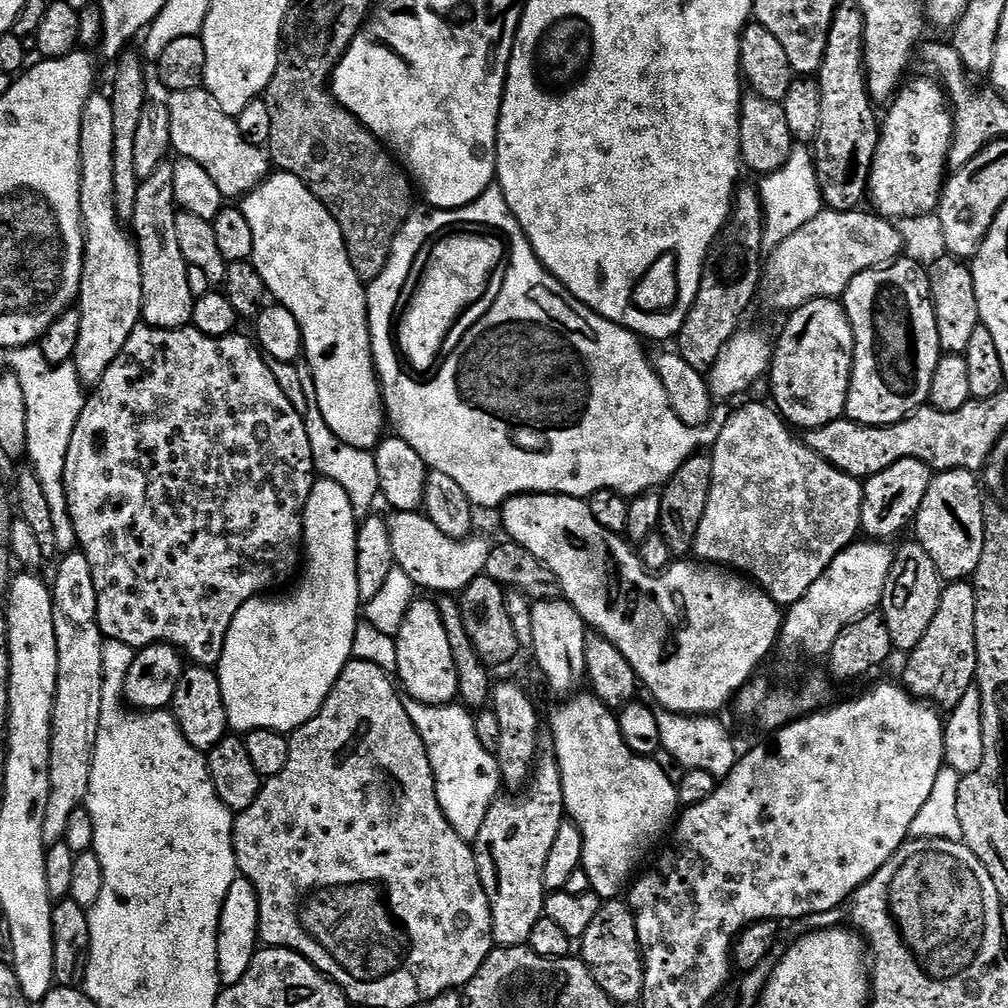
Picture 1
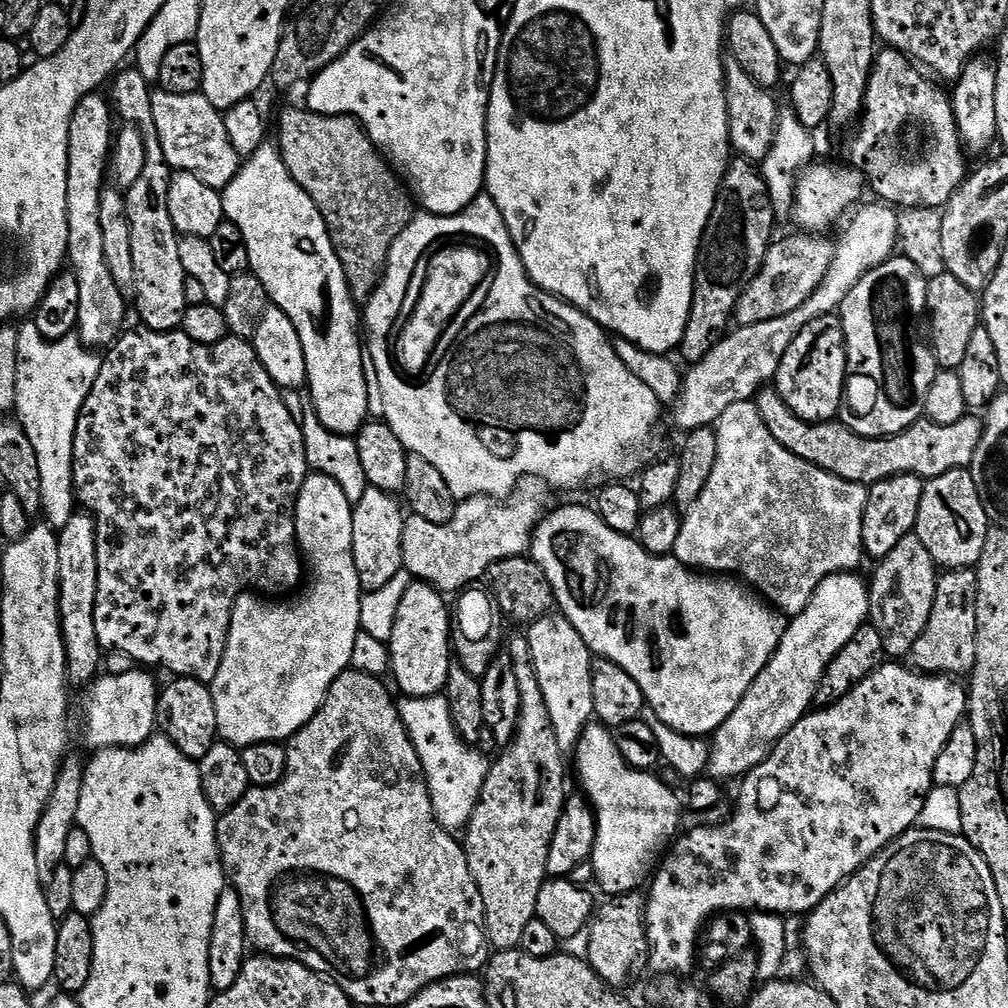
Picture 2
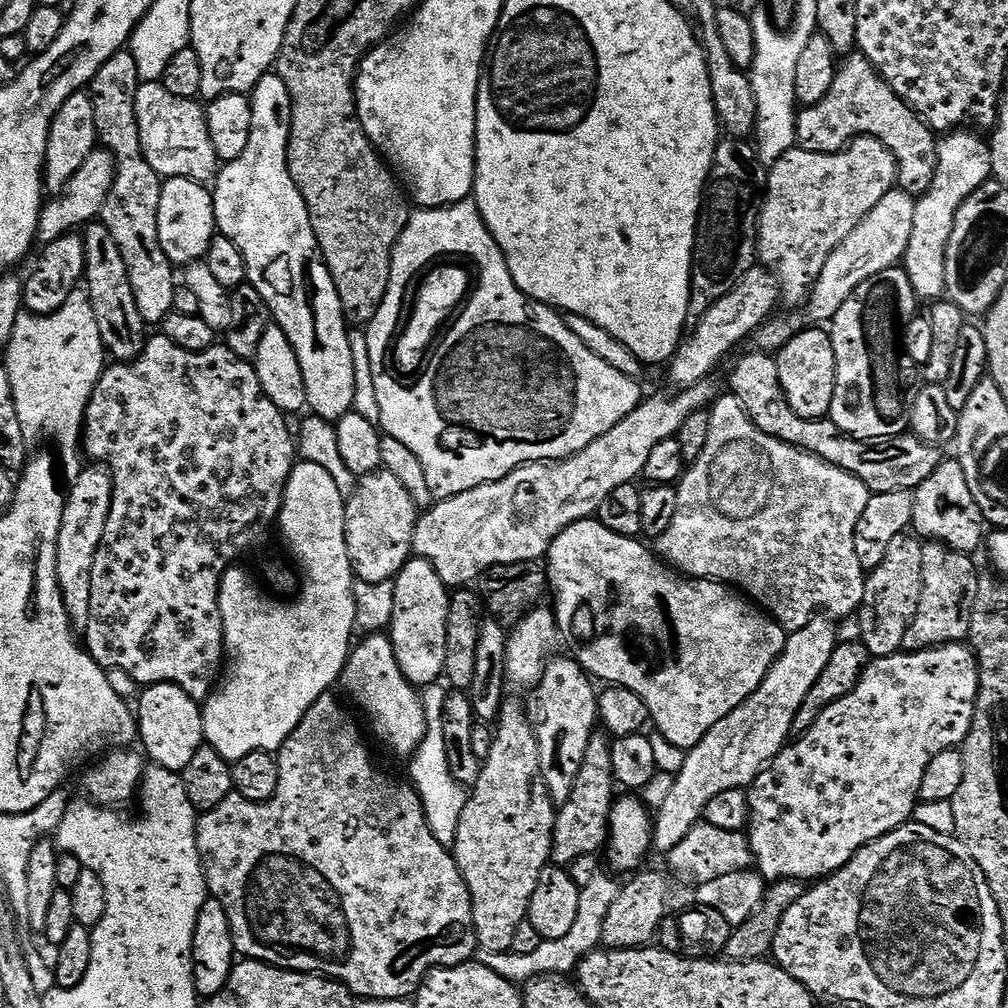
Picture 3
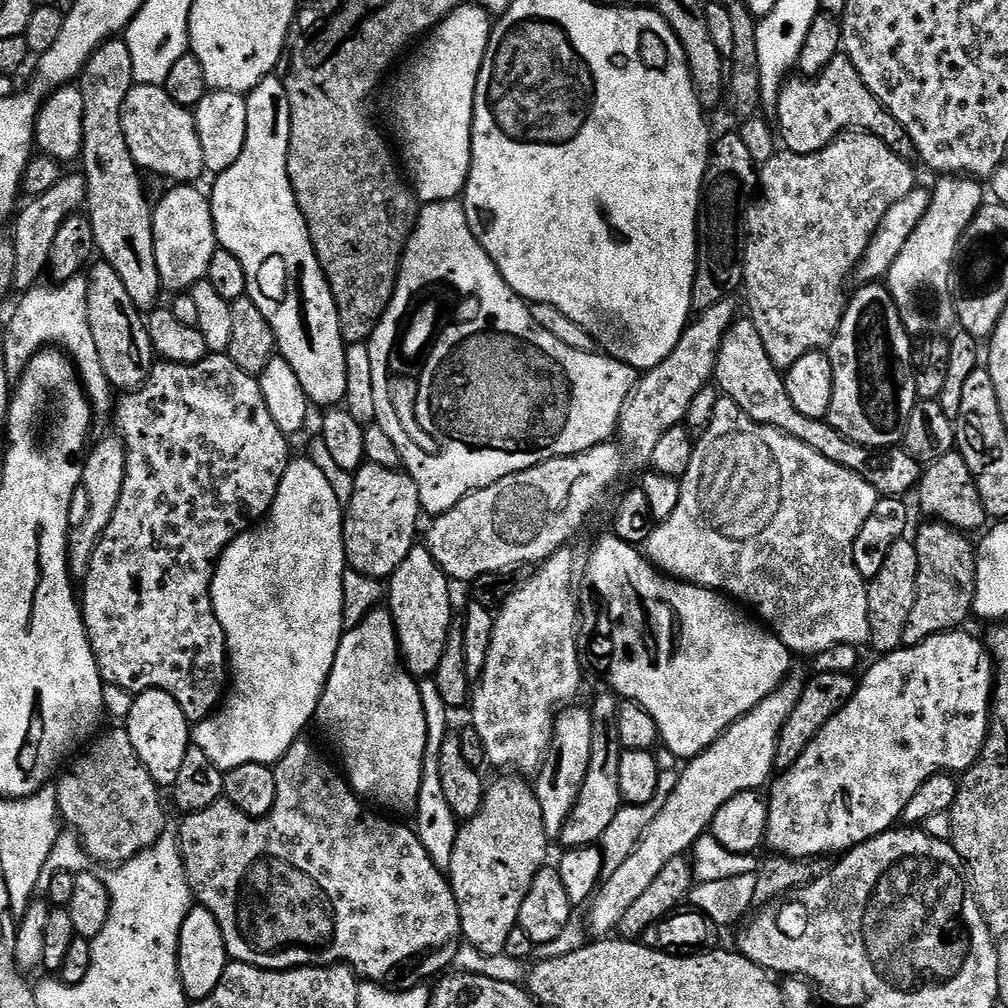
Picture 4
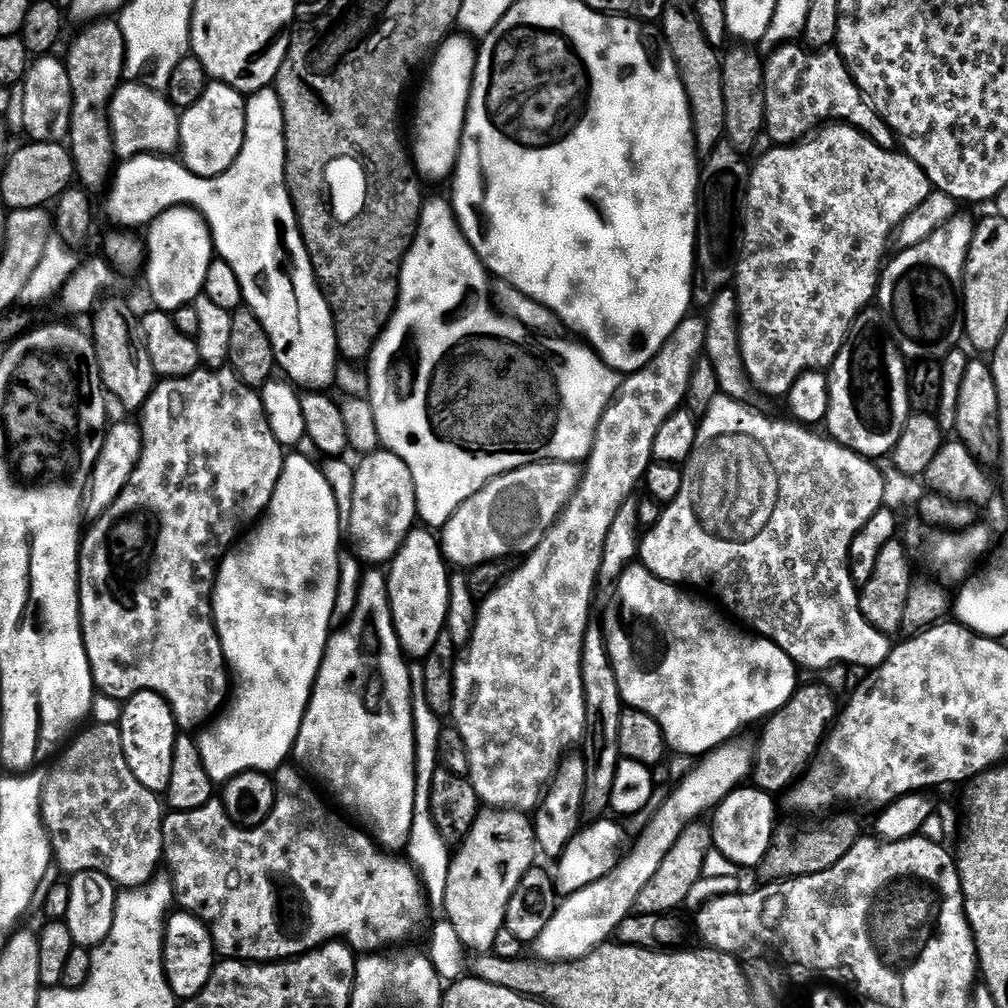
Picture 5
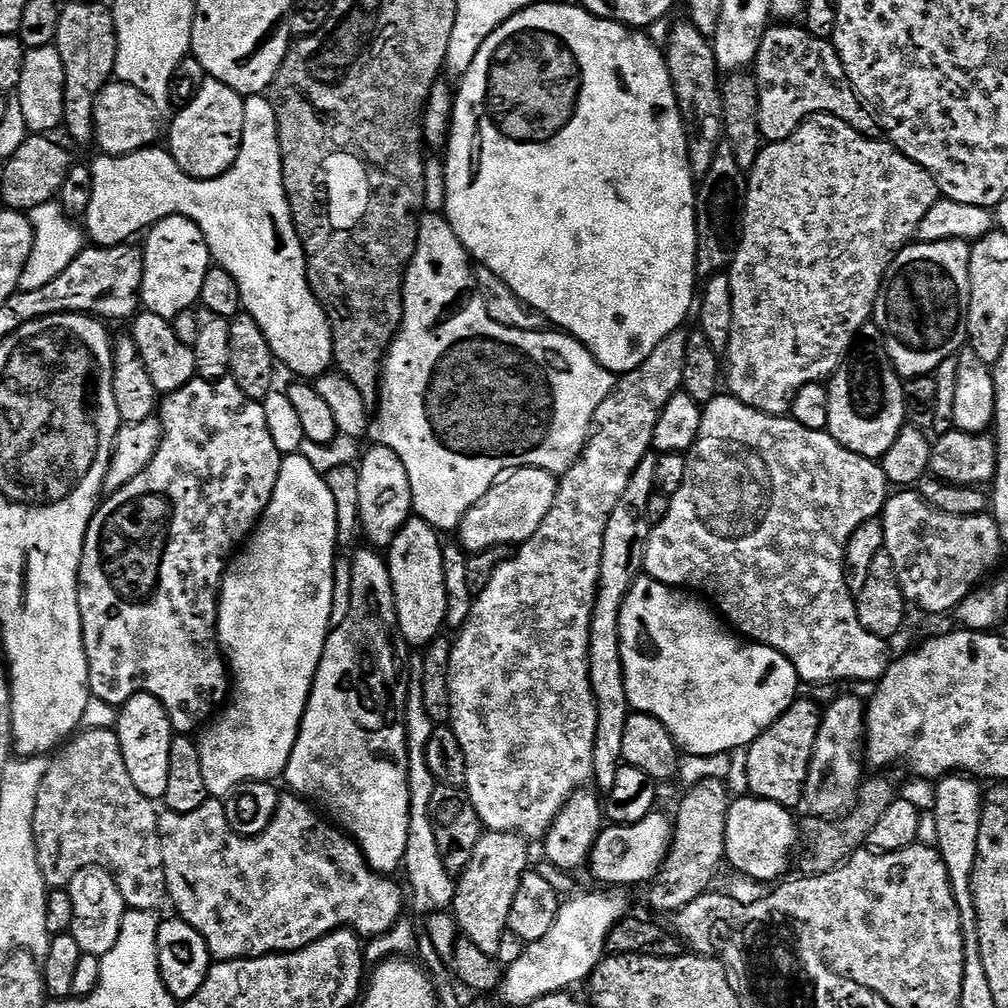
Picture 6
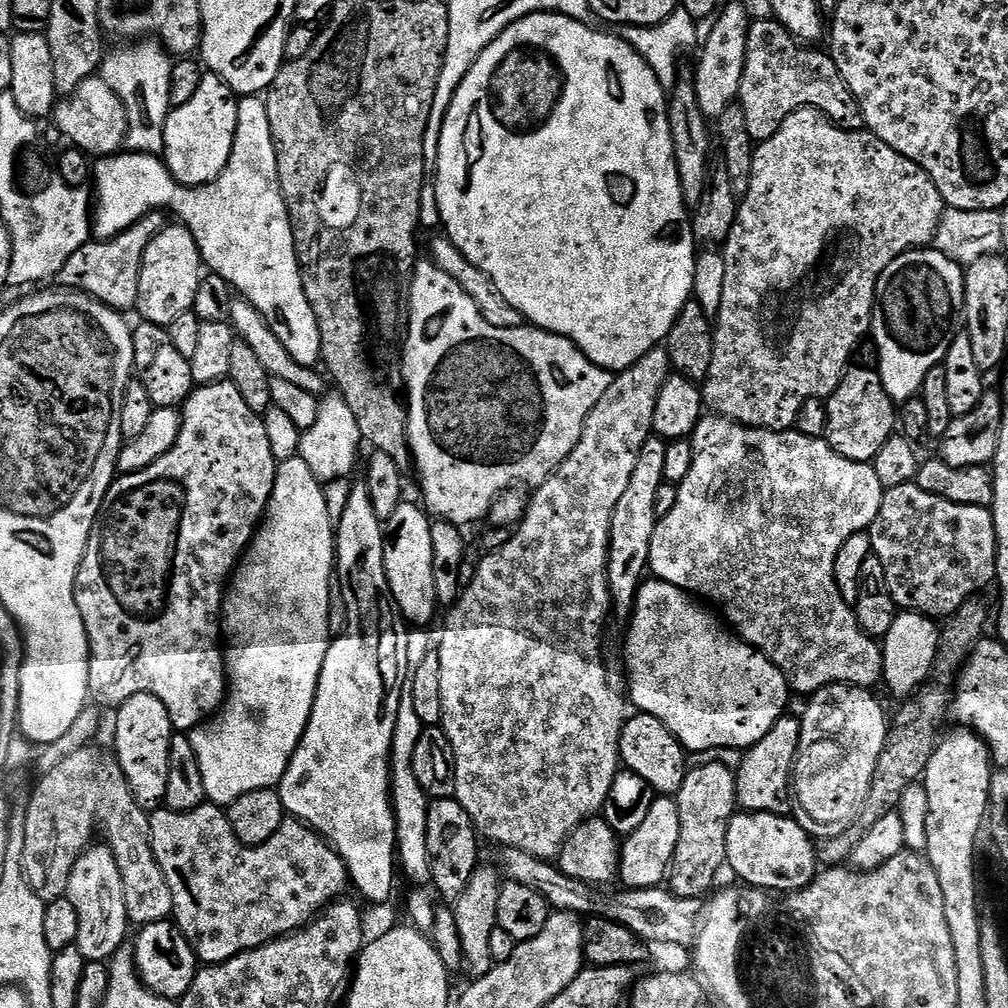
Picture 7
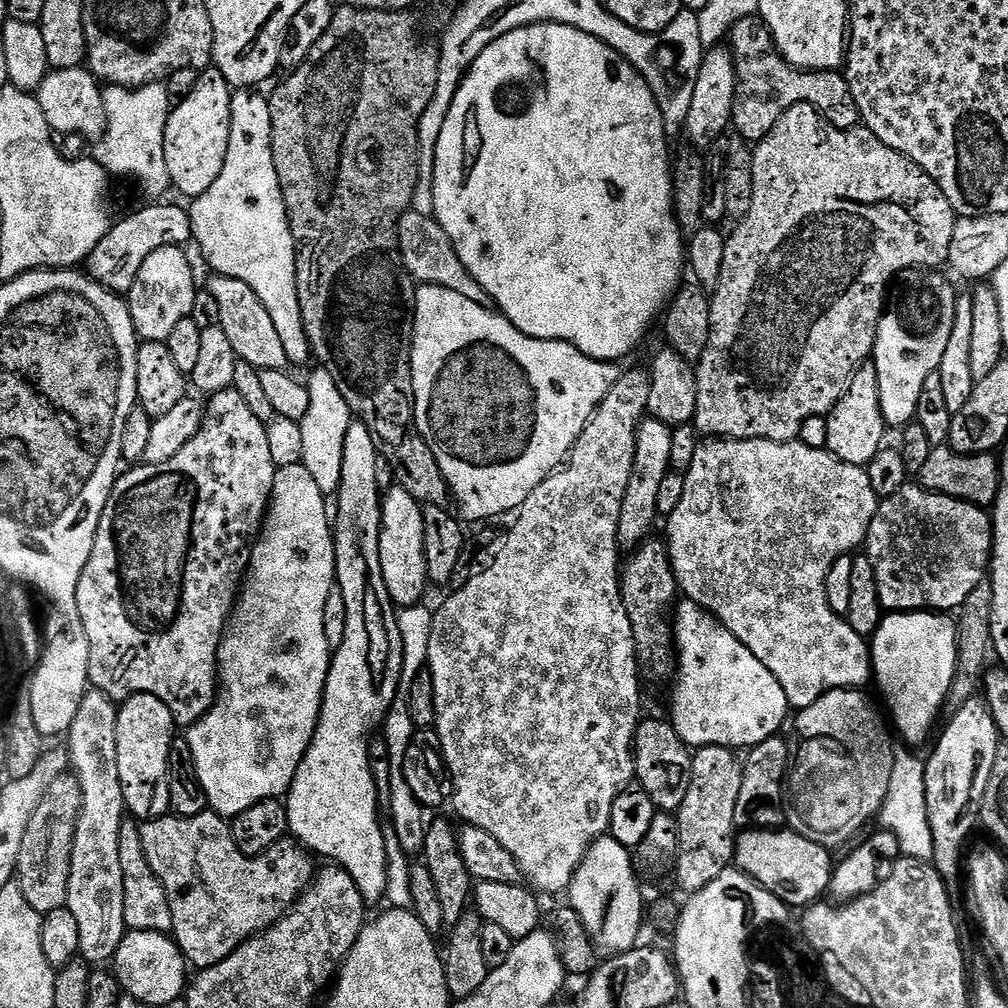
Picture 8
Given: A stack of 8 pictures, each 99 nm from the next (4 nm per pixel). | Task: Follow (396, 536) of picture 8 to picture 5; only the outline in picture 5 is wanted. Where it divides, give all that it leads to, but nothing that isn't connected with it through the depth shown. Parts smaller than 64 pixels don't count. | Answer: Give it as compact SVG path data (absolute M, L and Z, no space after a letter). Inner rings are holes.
M424 526L417 527L409 533L400 551L390 561L386 572L388 601L392 607L392 621L405 657L428 656L430 650L434 650L438 638L445 632L448 622L448 599L452 593L448 571L450 568L444 559L439 539Z

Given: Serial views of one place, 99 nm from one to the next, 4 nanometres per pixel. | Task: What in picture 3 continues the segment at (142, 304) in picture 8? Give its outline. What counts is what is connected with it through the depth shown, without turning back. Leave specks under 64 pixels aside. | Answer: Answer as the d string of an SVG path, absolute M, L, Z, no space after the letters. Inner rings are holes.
M167 177L161 185L158 212L159 241L169 261L187 266L201 261L217 233L212 192L201 181Z

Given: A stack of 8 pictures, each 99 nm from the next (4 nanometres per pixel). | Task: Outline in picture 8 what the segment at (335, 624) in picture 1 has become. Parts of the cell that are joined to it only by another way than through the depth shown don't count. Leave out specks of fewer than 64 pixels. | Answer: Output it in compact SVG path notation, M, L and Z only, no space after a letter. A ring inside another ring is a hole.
M304 463L285 468L277 467L268 515L264 518L264 527L256 543L252 545L252 557L248 563L248 571L242 581L238 599L231 609L224 630L224 639L220 641L220 649L216 655L218 665L216 703L198 723L187 729L186 739L194 754L194 766L198 770L202 790L206 790L208 808L225 818L238 816L264 800L275 800L287 793L294 774L310 746L312 736L316 732L316 724L320 720L320 704L324 701L324 683L328 677L330 663L330 649L326 642L326 598L330 598L330 590L336 584L336 541L334 530L326 522L325 497L325 492L318 490L318 482L314 482L314 477L310 475L310 470L306 470Z

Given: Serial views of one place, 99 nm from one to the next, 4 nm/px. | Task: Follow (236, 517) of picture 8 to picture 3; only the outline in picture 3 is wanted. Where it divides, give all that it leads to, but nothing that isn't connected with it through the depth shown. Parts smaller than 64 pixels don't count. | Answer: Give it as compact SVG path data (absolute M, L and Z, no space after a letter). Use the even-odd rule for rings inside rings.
M163 334L149 335L144 351L137 360L116 362L105 367L88 403L82 433L83 451L87 455L89 452L96 459L93 461L107 465L112 474L110 518L106 522L106 534L102 534L98 554L94 558L90 622L82 634L88 655L101 668L126 670L141 686L176 684L198 702L203 702L212 695L226 660L224 623L220 613L220 583L229 568L239 561L236 559L243 552L248 552L255 544L262 543L271 528L273 531L280 518L280 507L284 501L288 479L298 463L297 441L294 439L293 429L291 432L284 420L287 420L285 413L266 396L253 365L238 358L238 354L234 354L226 346L213 346L204 352L191 352L182 350L182 346L170 342L170 338Z

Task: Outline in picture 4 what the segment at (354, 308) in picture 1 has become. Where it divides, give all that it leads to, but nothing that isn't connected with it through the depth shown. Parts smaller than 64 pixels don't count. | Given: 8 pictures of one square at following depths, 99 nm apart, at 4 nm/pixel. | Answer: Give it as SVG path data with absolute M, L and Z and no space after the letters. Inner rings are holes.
M279 75L267 76L262 83L246 96L246 142L238 162L215 177L216 185L210 191L213 226L219 247L238 258L245 271L245 286L250 299L262 314L276 335L279 355L290 364L298 376L301 389L309 401L316 404L336 406L348 392L348 356L340 327L338 310L334 306L332 288L320 269L308 223L300 212L294 190L288 177L288 143L290 142L290 98Z

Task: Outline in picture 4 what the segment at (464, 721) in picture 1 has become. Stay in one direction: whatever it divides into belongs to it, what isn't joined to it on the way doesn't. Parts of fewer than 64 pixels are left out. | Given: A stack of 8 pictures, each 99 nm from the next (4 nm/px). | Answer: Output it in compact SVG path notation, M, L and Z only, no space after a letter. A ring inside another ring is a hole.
M424 678L417 683L424 713L427 718L427 748L423 758L423 780L420 783L419 802L414 810L414 827L417 836L426 846L427 852L430 854L434 863L441 870L446 870L450 864L450 858L453 856L454 842L457 840L459 825L455 819L450 806L446 803L446 796L442 791L441 775L438 774L438 758L441 752L441 742L448 734L446 724L448 722L448 709L442 702L442 696L438 693L435 679Z

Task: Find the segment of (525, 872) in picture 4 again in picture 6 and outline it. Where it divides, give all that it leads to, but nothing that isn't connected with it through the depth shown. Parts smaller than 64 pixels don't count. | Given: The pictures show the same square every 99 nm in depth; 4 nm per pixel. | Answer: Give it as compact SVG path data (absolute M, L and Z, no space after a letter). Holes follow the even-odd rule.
M485 831L478 846L474 846L474 858L466 866L464 873L455 881L455 896L450 905L459 931L478 950L493 958L498 954L498 942L508 929L510 908L518 892L520 879L529 871L529 841L517 832Z

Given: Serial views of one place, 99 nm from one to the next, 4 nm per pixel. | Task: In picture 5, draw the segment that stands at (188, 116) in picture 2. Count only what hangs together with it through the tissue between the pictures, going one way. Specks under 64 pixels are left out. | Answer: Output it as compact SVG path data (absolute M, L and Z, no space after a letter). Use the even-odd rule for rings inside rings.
M135 82L121 83L110 105L112 141L117 157L175 153L172 151L180 148L180 117L181 113L169 102L167 95L157 89Z

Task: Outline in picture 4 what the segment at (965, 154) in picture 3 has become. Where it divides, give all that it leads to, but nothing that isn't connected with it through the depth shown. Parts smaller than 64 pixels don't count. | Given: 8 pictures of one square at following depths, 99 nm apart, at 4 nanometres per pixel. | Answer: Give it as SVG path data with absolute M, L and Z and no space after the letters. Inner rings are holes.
M948 174L937 180L940 181L931 189L932 201L922 222L918 222L906 246L902 246L902 254L898 254L886 277L886 286L892 291L904 328L913 338L940 336L957 327L956 294L952 286L956 253L964 232L986 203L984 192L975 179L963 174Z

